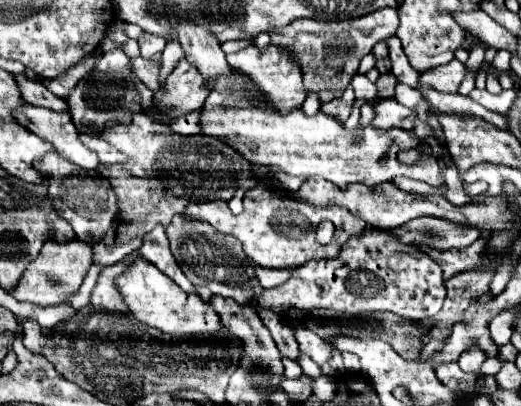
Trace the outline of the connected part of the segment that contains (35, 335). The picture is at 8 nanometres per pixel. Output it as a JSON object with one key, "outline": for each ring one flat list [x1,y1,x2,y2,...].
{"outline":[[23,319,21,325,23,325,23,333,25,333,25,335,23,335,23,343,25,343,25,347,27,347,29,351,39,353,39,349,41,349,43,345,55,345,53,339,45,337,45,335,41,333,41,327,39,327,37,321,33,321,33,319]]}

